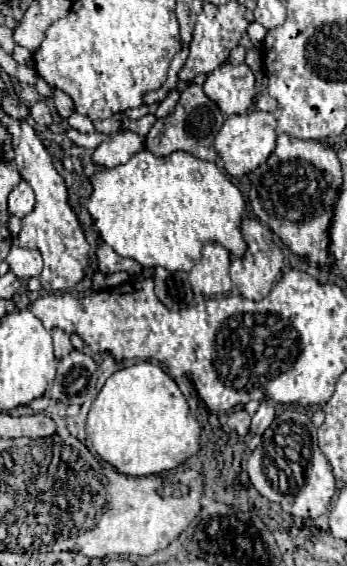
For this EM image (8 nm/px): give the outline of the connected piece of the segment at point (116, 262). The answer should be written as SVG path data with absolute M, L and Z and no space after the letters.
M106 243L98 245L96 259L98 259L98 271L104 273L104 275L118 273L118 271L126 271L130 275L136 275L136 273L142 271L140 263L136 263L134 259L124 259L124 257L116 255L116 251Z

